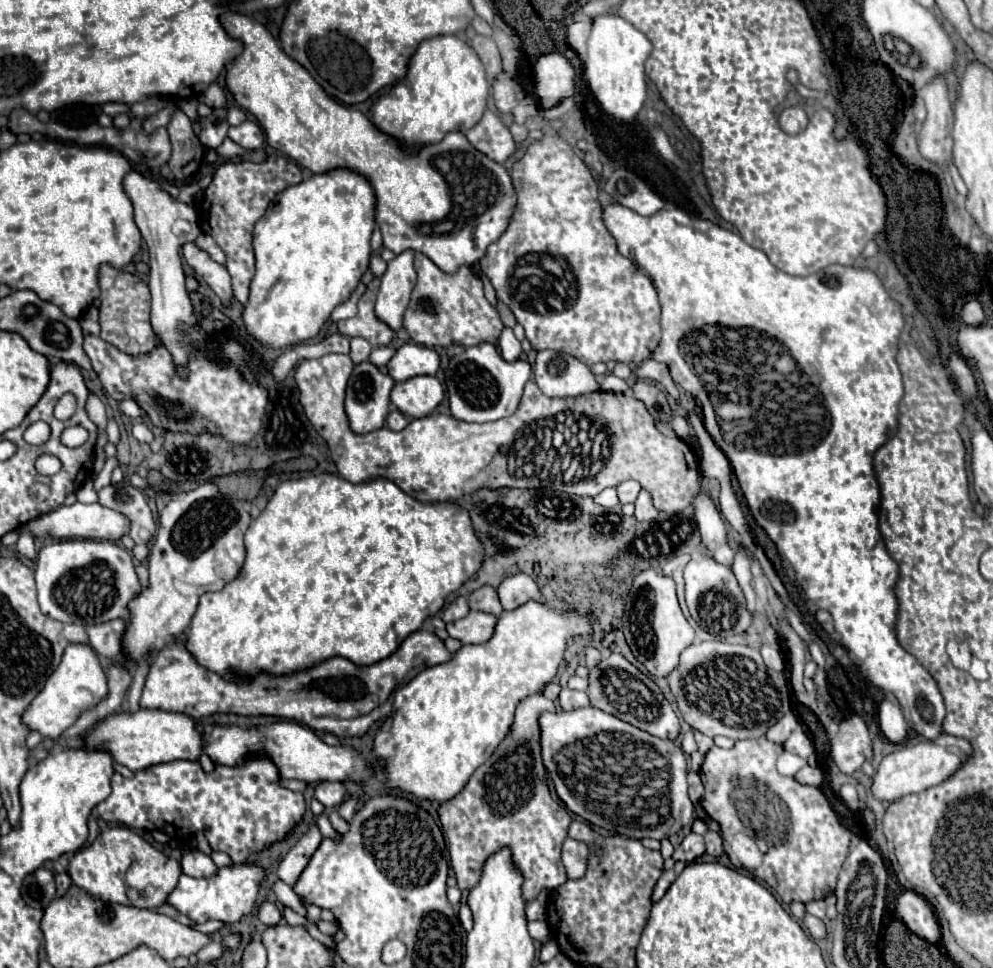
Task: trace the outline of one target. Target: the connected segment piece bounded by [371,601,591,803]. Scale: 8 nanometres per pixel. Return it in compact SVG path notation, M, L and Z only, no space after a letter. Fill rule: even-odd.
M529 601L515 611L503 611L495 635L481 645L463 645L451 661L421 671L415 679L395 691L393 713L385 719L375 735L371 755L383 759L383 775L379 783L383 789L399 789L425 801L449 801L467 783L471 773L483 765L497 749L501 739L509 733L515 705L539 693L549 683L565 653L565 643L573 635L591 635L591 619L579 615L561 615L543 603Z

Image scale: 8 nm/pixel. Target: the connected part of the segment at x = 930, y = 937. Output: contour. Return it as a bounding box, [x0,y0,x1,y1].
[895,891,941,943]

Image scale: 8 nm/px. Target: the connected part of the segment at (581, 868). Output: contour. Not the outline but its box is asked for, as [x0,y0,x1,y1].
[563,839,589,879]

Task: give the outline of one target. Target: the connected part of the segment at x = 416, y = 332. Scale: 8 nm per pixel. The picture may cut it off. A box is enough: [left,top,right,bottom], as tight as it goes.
[403,253,503,347]

